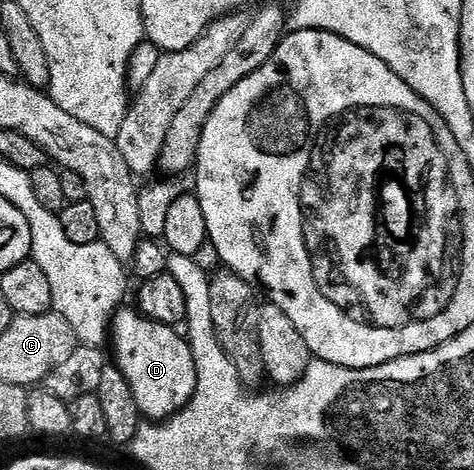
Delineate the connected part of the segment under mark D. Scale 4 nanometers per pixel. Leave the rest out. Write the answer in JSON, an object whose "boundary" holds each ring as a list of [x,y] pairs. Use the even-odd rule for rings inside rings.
{"boundary":[[[121,308],[113,316],[110,327],[115,362],[131,387],[139,412],[150,421],[167,420],[190,403],[196,390],[196,360],[192,357],[192,346],[183,338],[173,343],[168,343],[168,339],[152,341],[148,337],[150,327],[144,325],[146,318],[128,308]]]}

